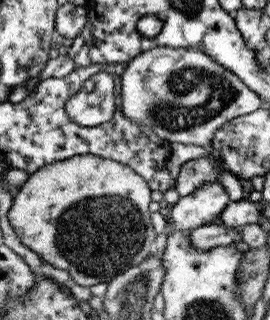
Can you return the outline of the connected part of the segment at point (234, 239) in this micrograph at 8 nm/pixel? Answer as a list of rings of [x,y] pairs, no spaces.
[[[217,221],[214,224],[201,225],[190,232],[190,245],[198,251],[208,251],[212,247],[230,246],[240,243],[240,228],[226,229],[224,224]]]

